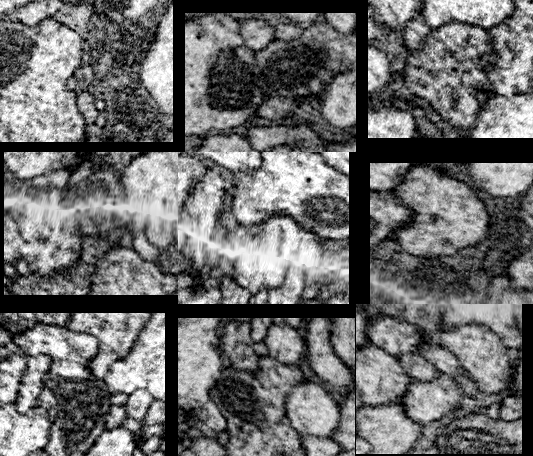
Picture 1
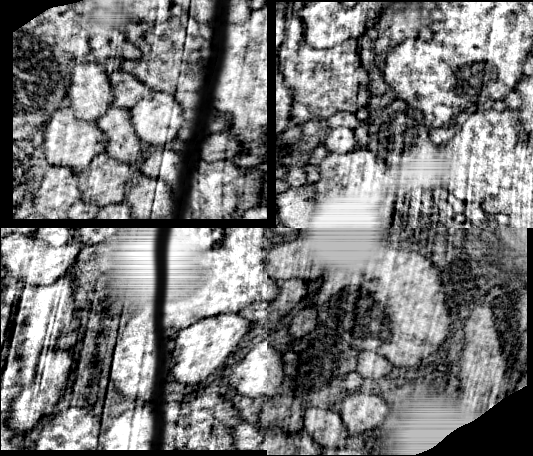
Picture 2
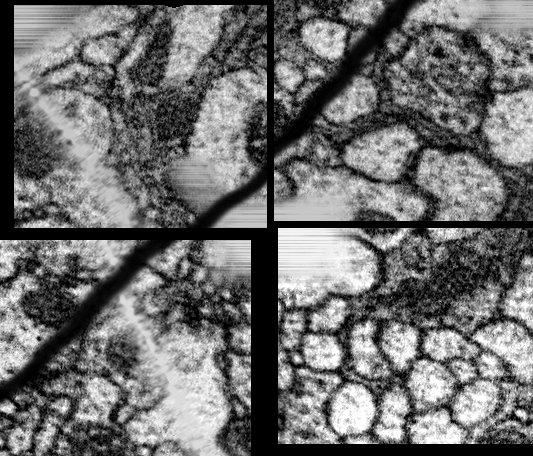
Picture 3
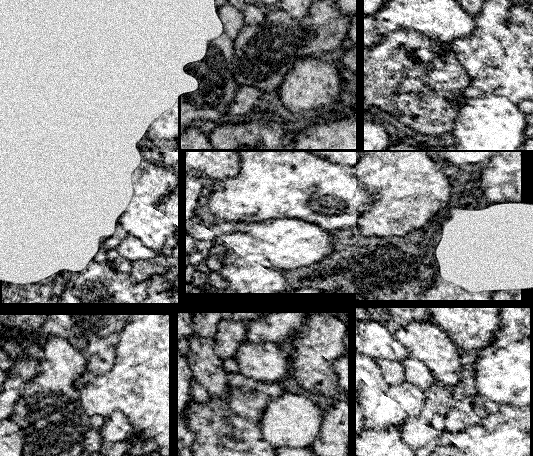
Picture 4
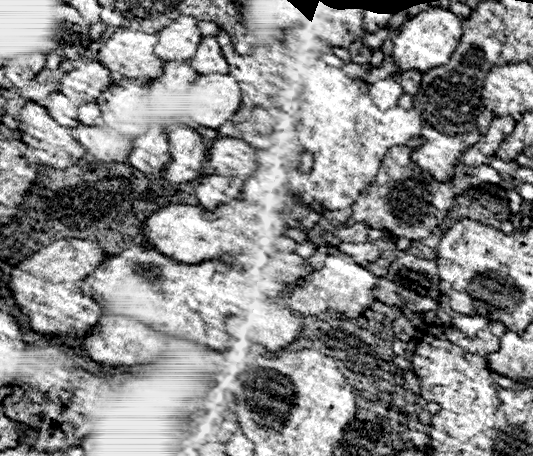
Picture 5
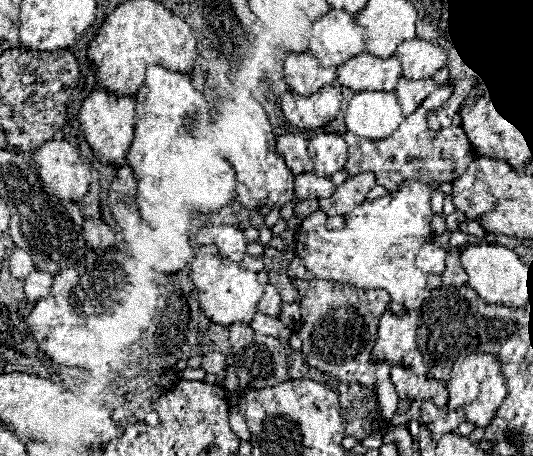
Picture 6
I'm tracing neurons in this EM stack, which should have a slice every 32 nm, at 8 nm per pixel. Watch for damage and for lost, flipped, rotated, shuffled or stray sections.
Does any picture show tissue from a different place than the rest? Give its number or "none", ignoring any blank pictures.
none

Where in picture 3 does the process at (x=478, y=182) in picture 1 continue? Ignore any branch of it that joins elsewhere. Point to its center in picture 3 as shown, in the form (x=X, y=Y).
(x=518, y=126)

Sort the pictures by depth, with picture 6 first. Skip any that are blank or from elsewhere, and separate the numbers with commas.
6, 5, 4, 3, 2, 1

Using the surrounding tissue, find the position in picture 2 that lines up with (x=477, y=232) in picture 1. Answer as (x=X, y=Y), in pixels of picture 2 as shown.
(x=120, y=364)

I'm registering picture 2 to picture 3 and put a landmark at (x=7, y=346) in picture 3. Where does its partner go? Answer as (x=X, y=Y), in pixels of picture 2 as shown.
(x=479, y=21)

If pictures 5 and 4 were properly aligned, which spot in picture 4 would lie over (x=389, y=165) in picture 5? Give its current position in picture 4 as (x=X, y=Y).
(x=108, y=353)

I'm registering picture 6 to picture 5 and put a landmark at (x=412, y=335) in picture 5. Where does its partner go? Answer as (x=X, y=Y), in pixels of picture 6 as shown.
(x=209, y=373)

